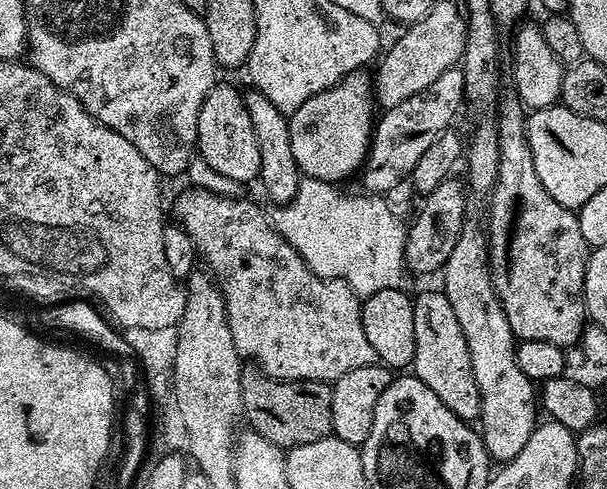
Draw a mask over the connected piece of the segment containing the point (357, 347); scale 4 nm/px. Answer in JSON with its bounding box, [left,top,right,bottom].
[174,189,377,383]

